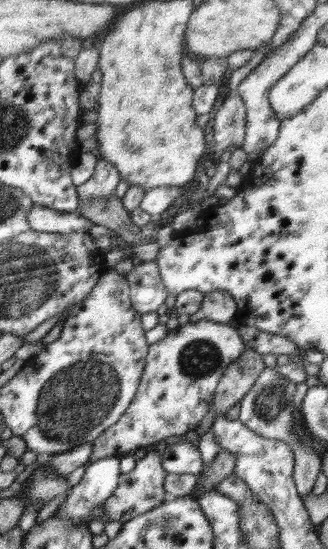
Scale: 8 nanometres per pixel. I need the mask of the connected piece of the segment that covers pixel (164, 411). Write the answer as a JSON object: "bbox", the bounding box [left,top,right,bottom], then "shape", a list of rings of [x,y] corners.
{"bbox":[90,321,246,463],"shape":[[[189,321],[169,330],[168,335],[150,345],[143,378],[126,414],[108,431],[92,442],[90,463],[118,457],[120,460],[136,450],[159,443],[172,435],[182,435],[199,426],[215,400],[215,391],[224,370],[246,349],[239,327],[215,321]]]}

